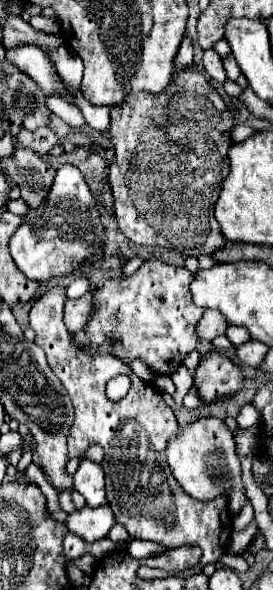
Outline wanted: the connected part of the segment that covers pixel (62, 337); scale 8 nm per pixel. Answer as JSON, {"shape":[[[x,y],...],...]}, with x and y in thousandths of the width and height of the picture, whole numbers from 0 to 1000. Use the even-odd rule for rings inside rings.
{"shape":[[[216,483],[172,486],[143,500],[143,510],[128,510],[106,527],[106,551],[128,561],[128,581],[165,595],[179,622],[238,653],[238,659],[267,680],[267,690],[275,690],[275,717],[267,717],[253,741],[245,741],[253,775],[260,778],[289,775],[333,751],[363,751],[385,761],[377,795],[385,795],[385,815],[392,815],[392,849],[429,876],[429,886],[451,886],[458,897],[473,900],[473,907],[487,907],[495,914],[590,917],[604,924],[626,924],[626,914],[648,914],[648,927],[656,924],[729,924],[744,934],[744,944],[736,944],[729,958],[707,961],[714,971],[729,971],[758,954],[795,954],[839,924],[853,890],[846,890],[839,866],[832,866],[832,839],[788,842],[788,849],[773,849],[773,853],[744,853],[744,849],[714,849],[714,846],[685,842],[685,836],[670,836],[670,829],[656,829],[656,819],[641,815],[641,808],[604,781],[604,751],[656,727],[634,693],[597,680],[590,666],[560,653],[516,646],[458,612],[436,612],[436,605],[421,605],[407,598],[333,602],[304,588],[275,585],[267,564],[238,554],[238,544],[231,544],[231,527],[238,527],[238,510],[245,510],[238,493],[245,490],[216,486]],[[443,632],[465,632],[480,639],[480,646],[487,646],[480,659],[451,676],[407,680],[385,666],[385,653],[392,653],[399,639],[429,639]]]}

